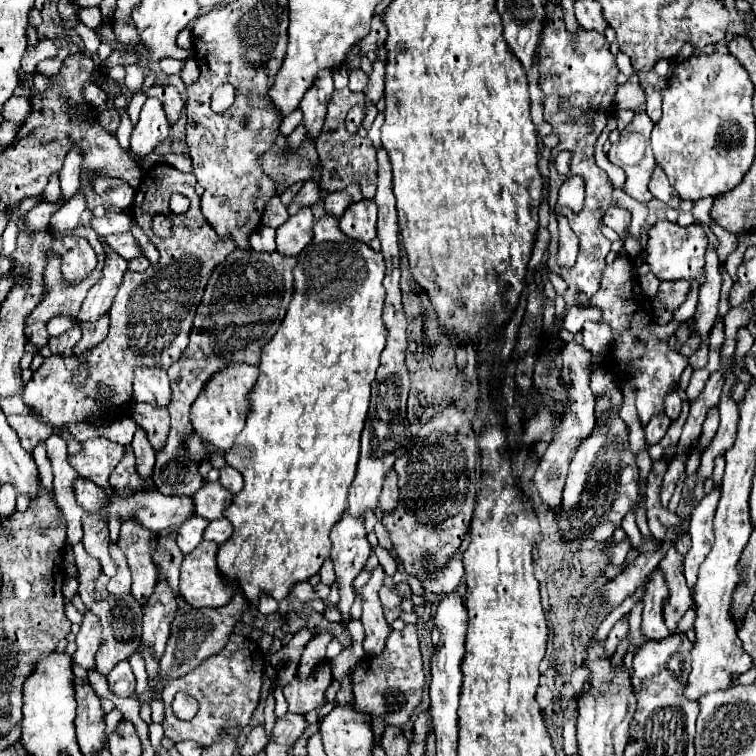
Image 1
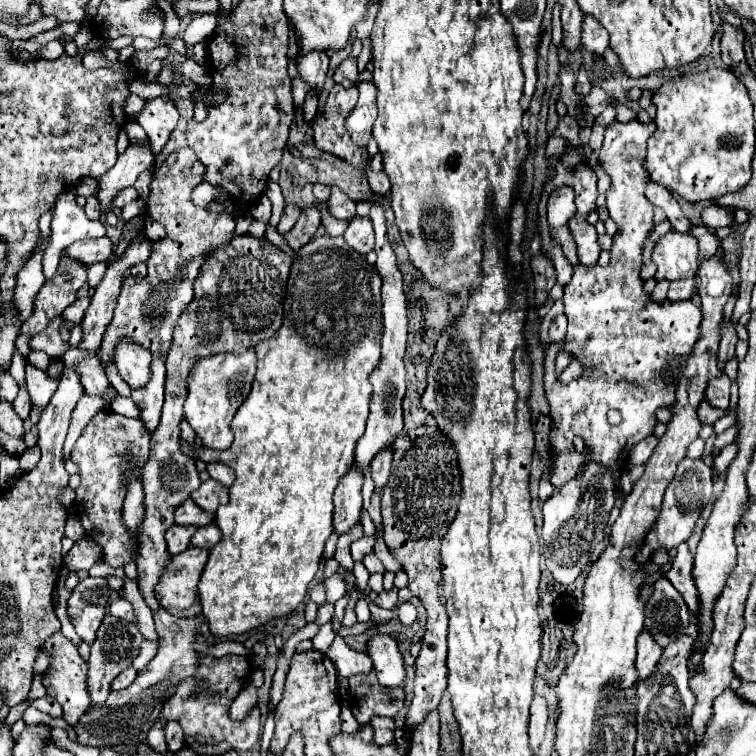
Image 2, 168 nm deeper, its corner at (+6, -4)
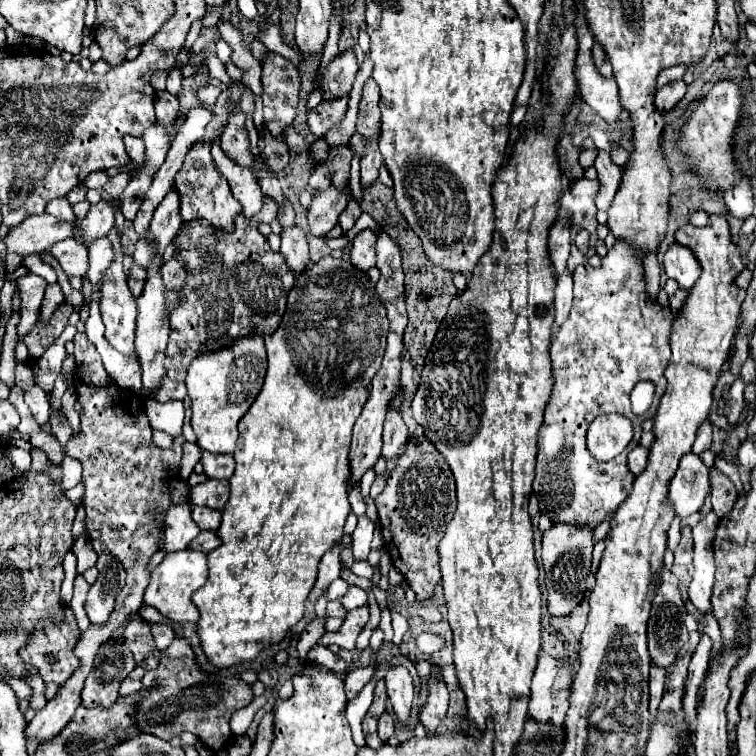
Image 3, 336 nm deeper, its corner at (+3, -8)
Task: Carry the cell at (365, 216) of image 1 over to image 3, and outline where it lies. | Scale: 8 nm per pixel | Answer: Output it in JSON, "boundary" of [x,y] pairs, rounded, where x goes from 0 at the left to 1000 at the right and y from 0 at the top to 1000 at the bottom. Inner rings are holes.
{"boundary":[[[480,304],[470,317],[467,317],[467,331],[464,331],[464,349],[470,354],[485,360],[488,354],[496,352],[496,307]]]}

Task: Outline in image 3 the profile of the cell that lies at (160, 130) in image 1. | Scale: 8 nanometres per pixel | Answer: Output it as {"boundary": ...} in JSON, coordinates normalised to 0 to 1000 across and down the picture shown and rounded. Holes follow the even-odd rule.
{"boundary":[[[131,267],[120,272],[118,283],[110,288],[107,296],[107,315],[110,320],[120,320],[136,315],[149,302],[149,272],[144,267]]]}

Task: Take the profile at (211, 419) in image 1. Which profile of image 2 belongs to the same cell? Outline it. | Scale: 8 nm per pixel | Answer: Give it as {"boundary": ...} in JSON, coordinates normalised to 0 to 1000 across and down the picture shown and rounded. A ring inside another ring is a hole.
{"boundary":[[[333,460],[315,471],[286,468],[265,476],[259,487],[254,487],[254,495],[249,497],[249,526],[243,534],[243,553],[249,556],[259,577],[267,582],[267,590],[299,595],[307,587],[310,574],[304,569],[304,558],[315,537],[331,521],[336,495],[339,495],[339,468]]]}

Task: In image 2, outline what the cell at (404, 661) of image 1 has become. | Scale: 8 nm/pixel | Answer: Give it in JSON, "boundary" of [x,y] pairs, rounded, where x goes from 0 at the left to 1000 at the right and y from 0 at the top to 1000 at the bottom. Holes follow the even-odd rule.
{"boundary":[[[497,889],[471,892],[463,897],[463,937],[476,958],[487,958],[492,947],[521,950],[534,934],[537,915],[529,910],[508,910],[497,899]]]}

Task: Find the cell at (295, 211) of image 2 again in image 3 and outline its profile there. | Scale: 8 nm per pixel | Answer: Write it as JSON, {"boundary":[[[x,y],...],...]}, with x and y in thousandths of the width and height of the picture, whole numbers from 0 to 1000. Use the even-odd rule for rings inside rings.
{"boundary":[[[390,299],[390,302],[374,304],[374,310],[372,310],[372,336],[380,344],[380,352],[390,362],[398,362],[411,352],[406,315],[403,315],[398,302]]]}

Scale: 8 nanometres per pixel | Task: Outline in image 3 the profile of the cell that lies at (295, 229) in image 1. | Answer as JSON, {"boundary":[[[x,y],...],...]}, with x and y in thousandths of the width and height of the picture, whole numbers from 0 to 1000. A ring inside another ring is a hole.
{"boundary":[[[443,243],[430,251],[414,254],[414,265],[406,280],[411,307],[417,312],[430,312],[446,296],[446,288],[459,275],[462,265],[464,265],[462,254],[446,249]]]}

